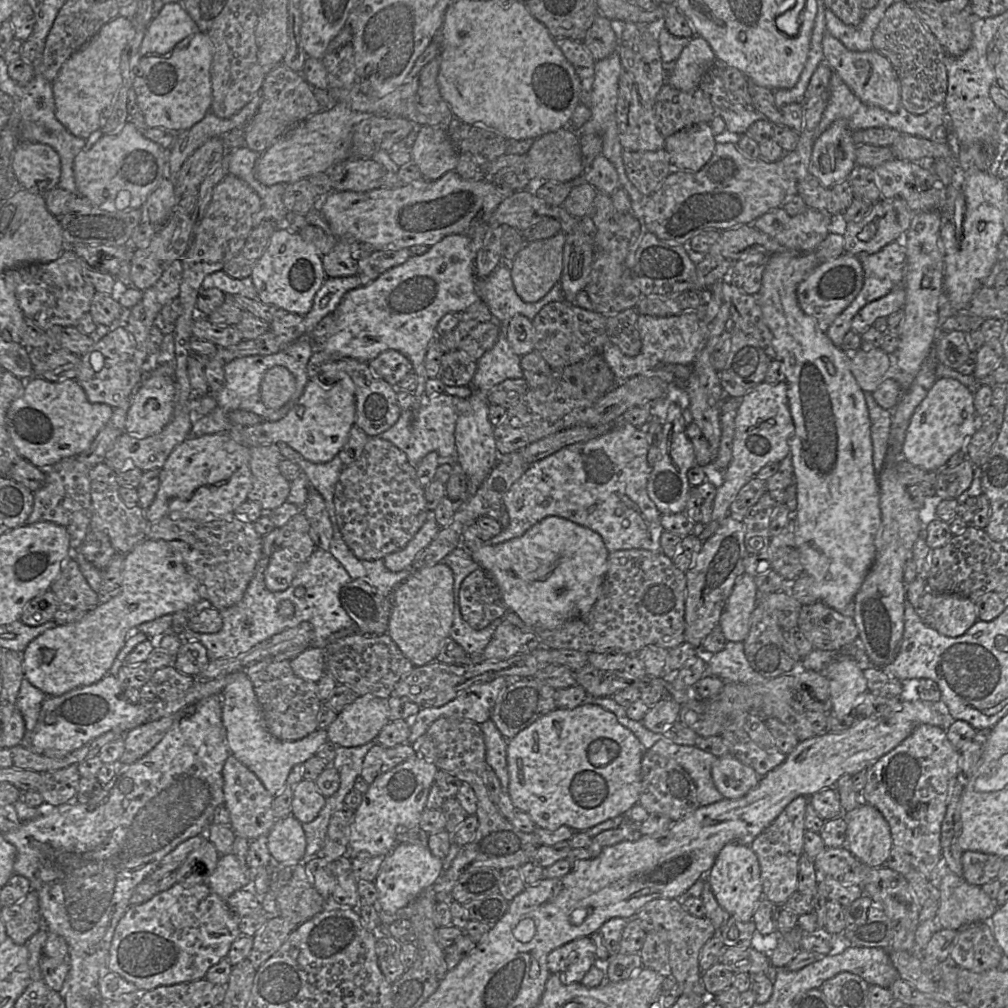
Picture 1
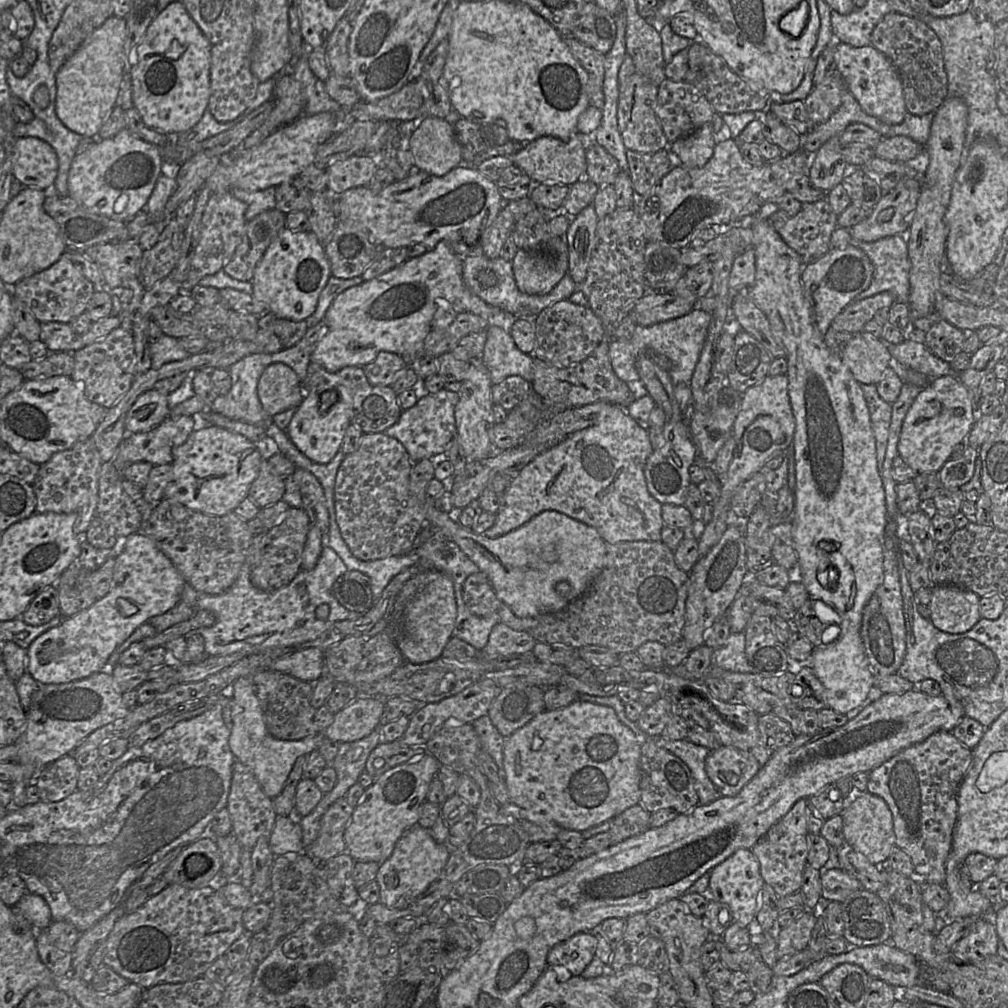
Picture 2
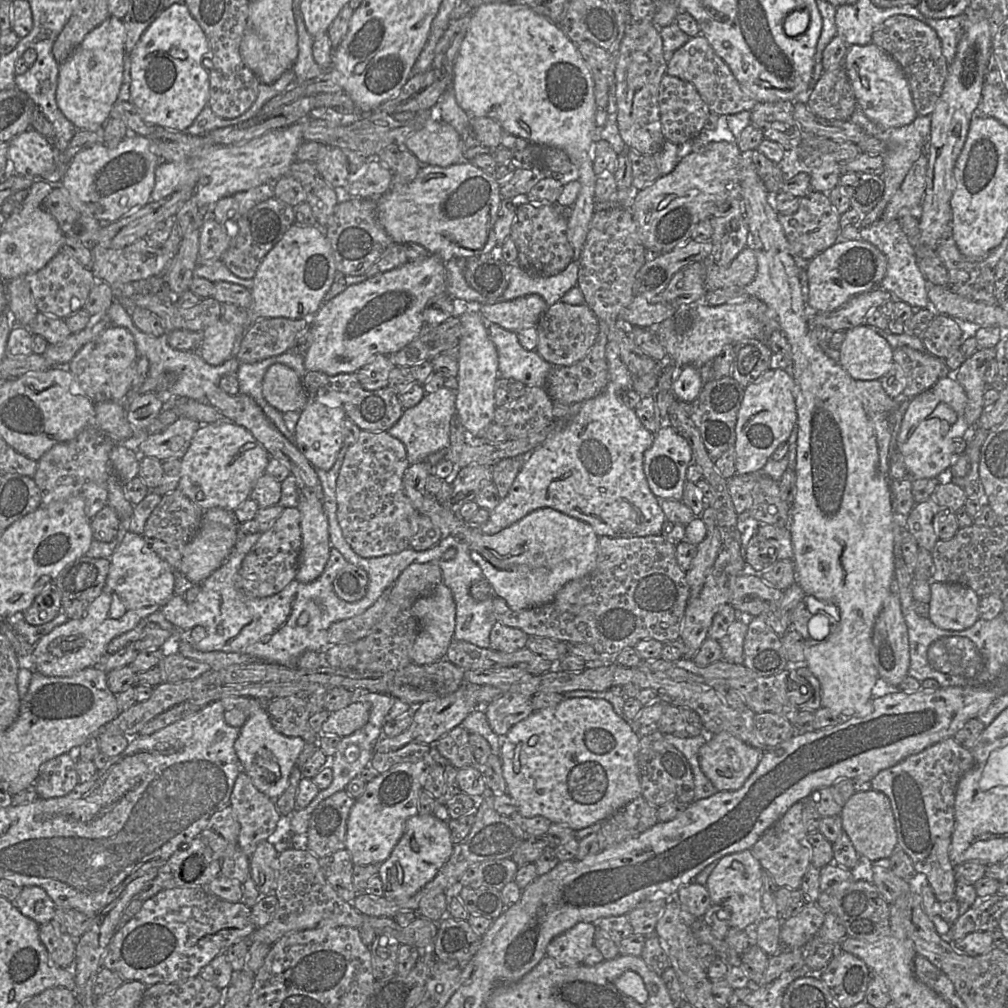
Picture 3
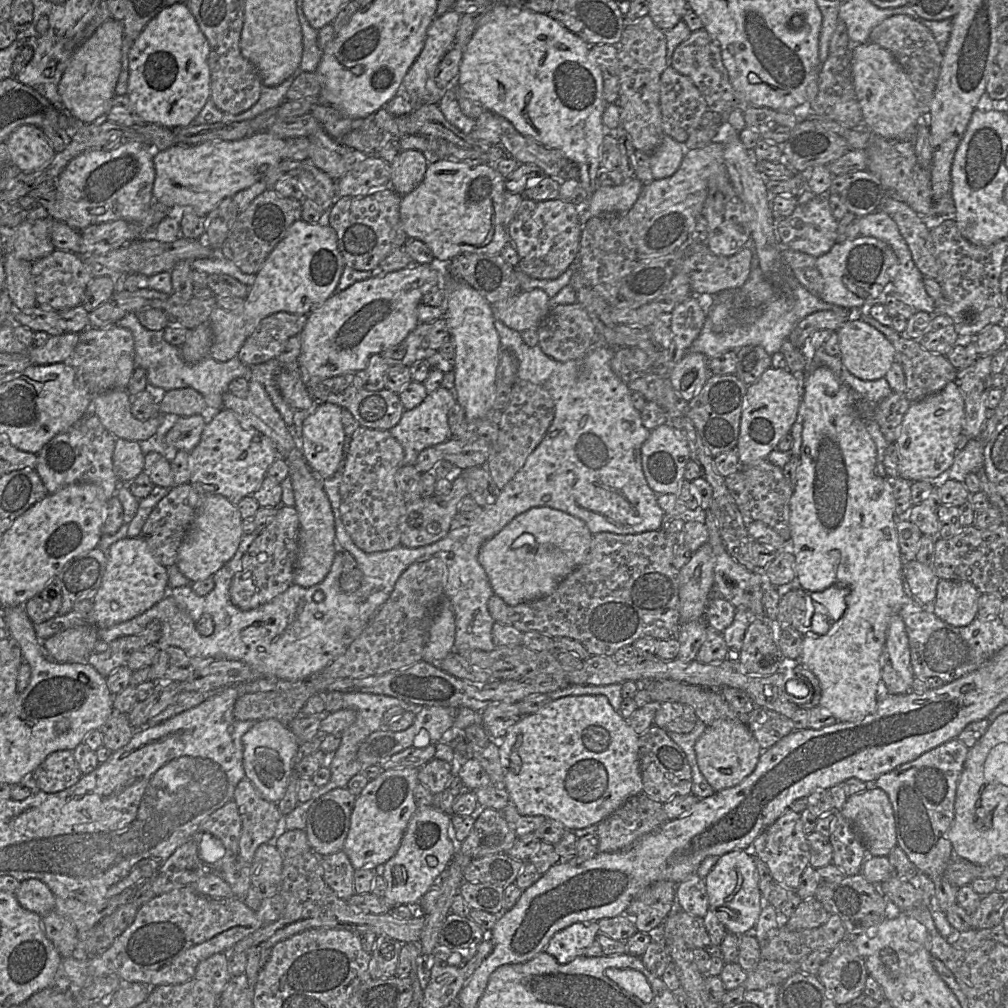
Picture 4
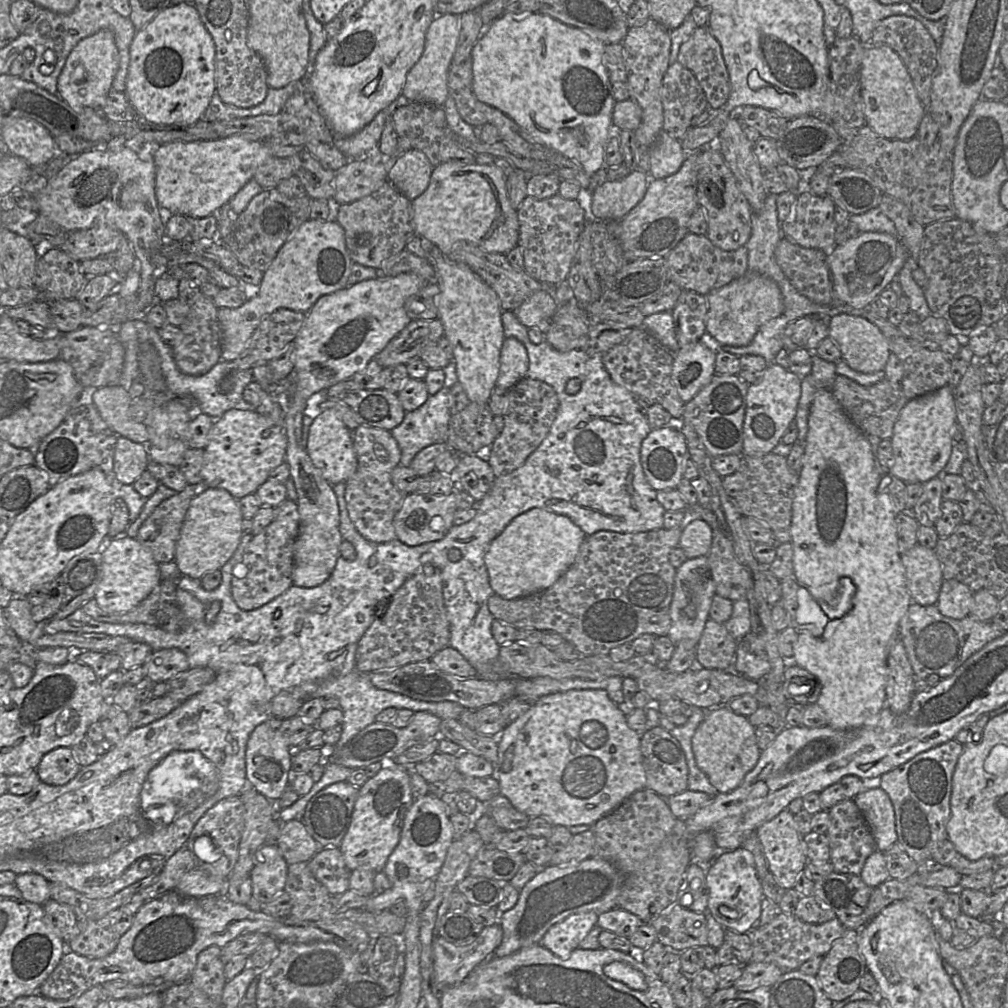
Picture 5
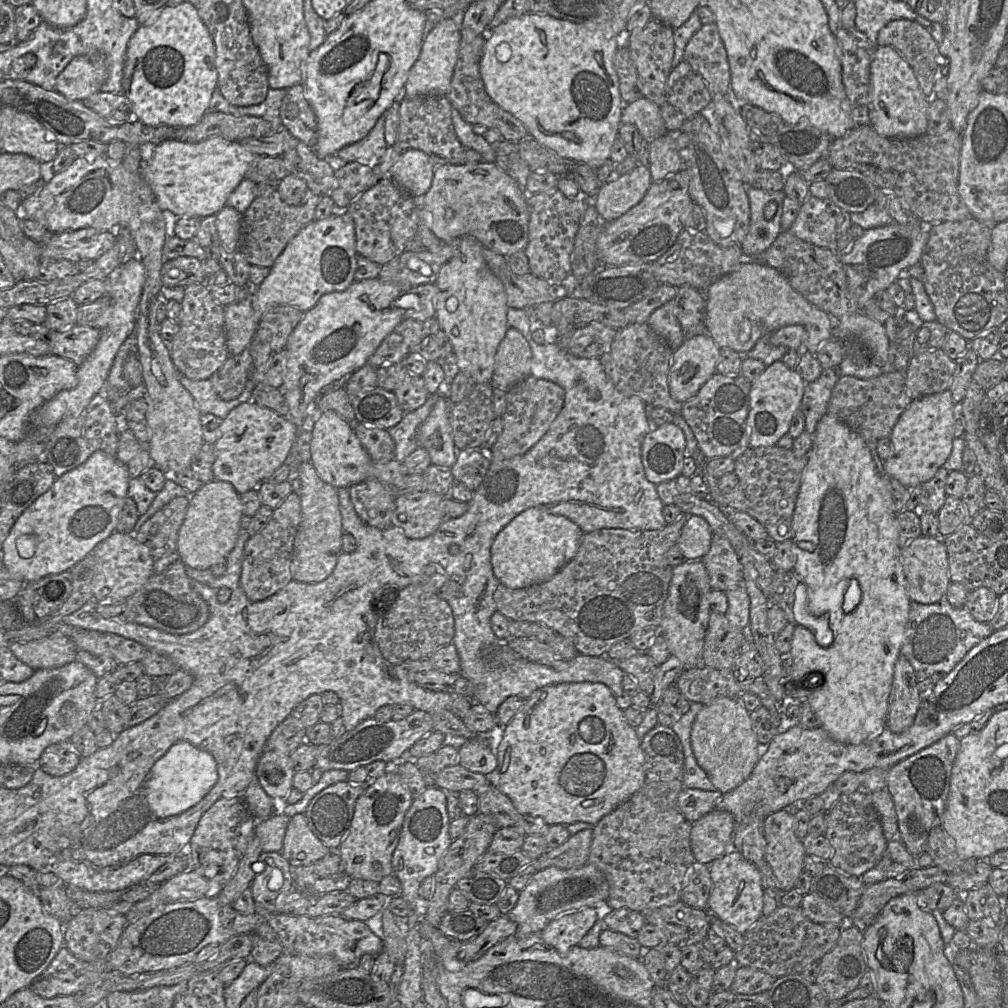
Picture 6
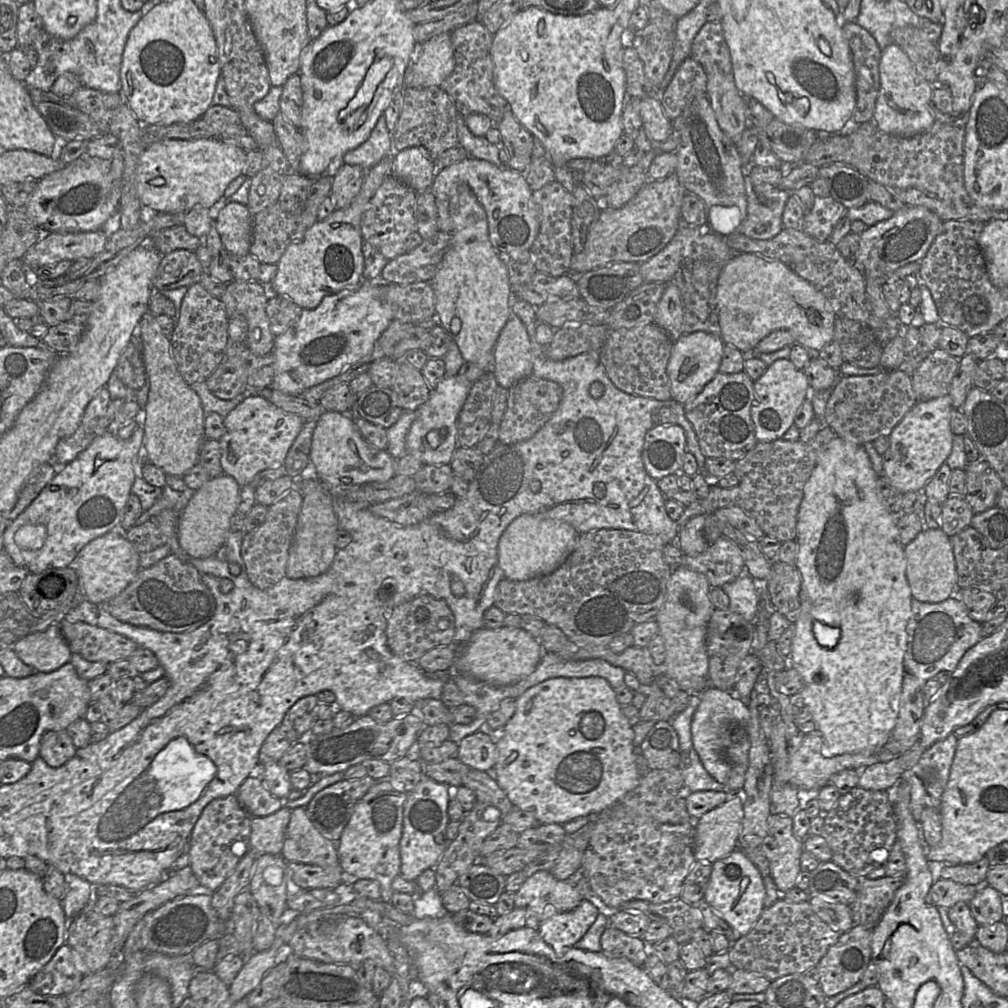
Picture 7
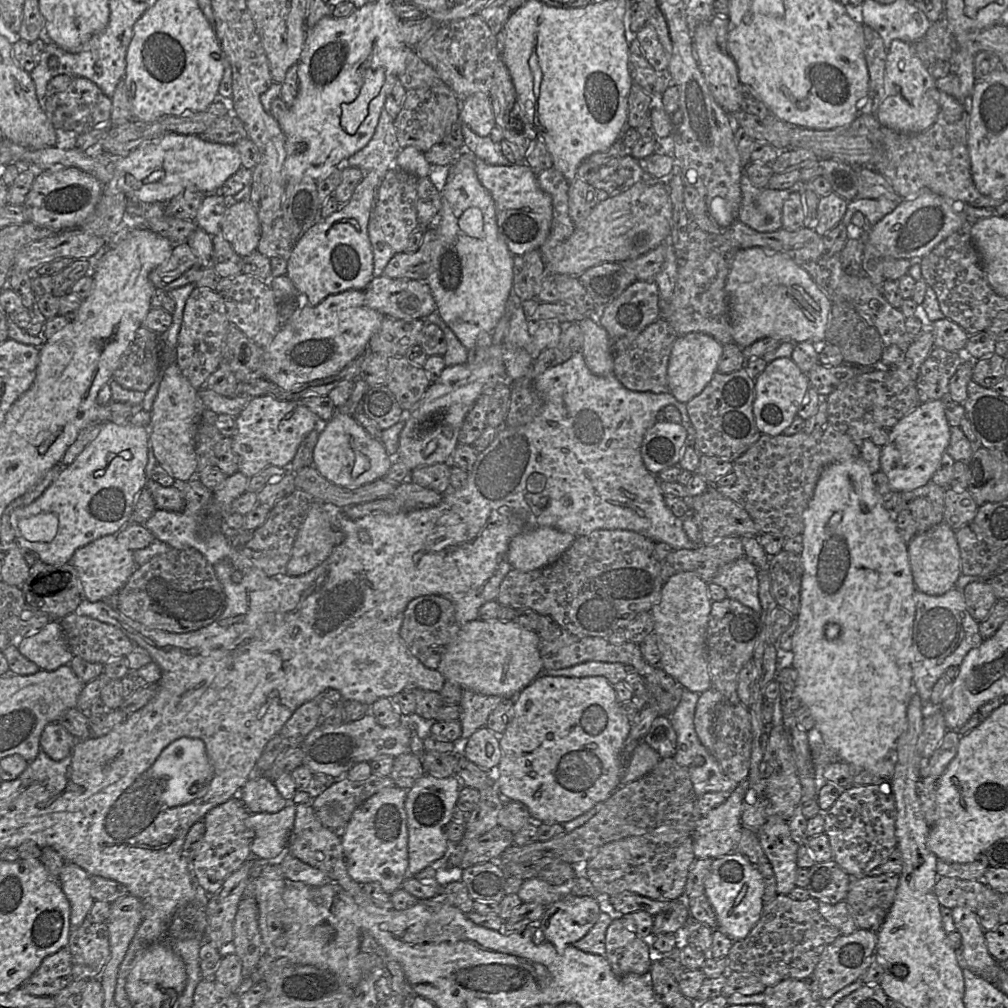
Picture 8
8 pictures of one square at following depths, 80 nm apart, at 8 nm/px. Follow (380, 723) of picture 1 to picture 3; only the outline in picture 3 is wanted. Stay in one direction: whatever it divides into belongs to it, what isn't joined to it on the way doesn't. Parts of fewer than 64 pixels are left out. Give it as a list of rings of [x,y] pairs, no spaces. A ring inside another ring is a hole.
[[[353,702],[345,708],[330,713],[322,724],[322,735],[338,735],[341,738],[349,736],[365,726],[369,720],[371,704],[368,702]]]

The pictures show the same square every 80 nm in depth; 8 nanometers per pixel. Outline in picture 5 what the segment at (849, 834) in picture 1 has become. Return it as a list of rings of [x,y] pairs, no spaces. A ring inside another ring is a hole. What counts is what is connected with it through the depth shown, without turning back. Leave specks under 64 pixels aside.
[[[863,780],[864,789],[854,798],[880,852],[897,842],[895,811],[888,794],[879,786],[878,780]]]

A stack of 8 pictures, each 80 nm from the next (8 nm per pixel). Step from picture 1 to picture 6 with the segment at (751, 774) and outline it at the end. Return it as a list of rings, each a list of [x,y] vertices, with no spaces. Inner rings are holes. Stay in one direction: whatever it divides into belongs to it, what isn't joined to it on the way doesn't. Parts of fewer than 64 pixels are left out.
[[[718,697],[702,708],[692,725],[691,744],[698,765],[722,794],[750,776],[763,749],[753,730],[750,712],[737,697]]]

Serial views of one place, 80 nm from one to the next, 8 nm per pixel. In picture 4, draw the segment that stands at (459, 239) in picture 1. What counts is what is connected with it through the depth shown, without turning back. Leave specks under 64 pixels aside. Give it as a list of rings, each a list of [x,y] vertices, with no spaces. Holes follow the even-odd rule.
[[[433,262],[432,264],[415,263],[412,266],[403,268],[398,271],[389,272],[385,275],[378,275],[362,281],[358,281],[343,291],[333,293],[329,298],[327,298],[323,302],[322,305],[320,305],[314,311],[308,314],[304,328],[300,333],[301,351],[297,361],[300,365],[301,370],[304,371],[304,374],[310,377],[331,378],[345,373],[356,373],[367,367],[371,355],[381,354],[382,352],[401,343],[408,336],[408,334],[412,330],[414,330],[415,327],[419,324],[419,320],[417,317],[417,308],[420,304],[422,297],[431,288],[436,286],[440,280],[440,268],[437,264],[443,266],[443,264],[436,262]],[[541,289],[520,292],[491,305],[495,319],[520,333],[537,329],[553,306],[552,299]]]

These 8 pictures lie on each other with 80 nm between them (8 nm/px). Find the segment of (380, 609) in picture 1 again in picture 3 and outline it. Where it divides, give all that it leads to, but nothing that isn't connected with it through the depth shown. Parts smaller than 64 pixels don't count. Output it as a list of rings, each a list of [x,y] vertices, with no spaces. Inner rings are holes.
[[[347,563],[333,581],[336,595],[349,603],[361,600],[367,593],[369,577],[362,568]]]

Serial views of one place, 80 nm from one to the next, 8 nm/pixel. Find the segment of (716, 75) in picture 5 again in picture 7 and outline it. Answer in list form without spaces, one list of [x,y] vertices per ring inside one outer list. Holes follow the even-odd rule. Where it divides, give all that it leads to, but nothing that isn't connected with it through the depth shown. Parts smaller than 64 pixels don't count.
[[[706,22],[701,27],[692,42],[690,57],[701,65],[716,63],[724,74],[732,73],[730,52],[721,22]]]

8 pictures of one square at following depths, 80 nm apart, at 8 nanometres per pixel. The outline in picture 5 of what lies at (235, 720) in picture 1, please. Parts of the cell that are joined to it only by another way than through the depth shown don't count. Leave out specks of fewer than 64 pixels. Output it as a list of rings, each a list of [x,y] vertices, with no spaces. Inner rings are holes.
[[[272,717],[259,724],[250,734],[245,755],[247,783],[274,803],[279,801],[296,775],[291,769],[292,755],[296,749],[287,744],[280,732],[281,721]]]

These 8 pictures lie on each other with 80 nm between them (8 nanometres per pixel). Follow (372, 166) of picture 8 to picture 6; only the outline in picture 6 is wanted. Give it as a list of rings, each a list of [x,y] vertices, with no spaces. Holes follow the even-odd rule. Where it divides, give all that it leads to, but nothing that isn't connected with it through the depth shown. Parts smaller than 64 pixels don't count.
[[[385,112],[379,117],[375,126],[363,139],[340,149],[336,155],[343,163],[358,162],[373,164],[384,152],[387,144],[384,136]]]

